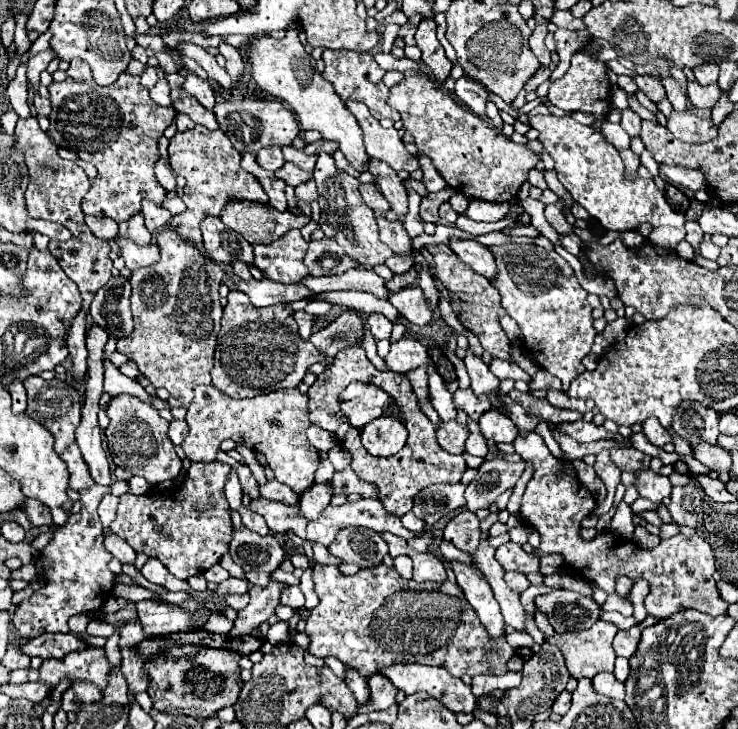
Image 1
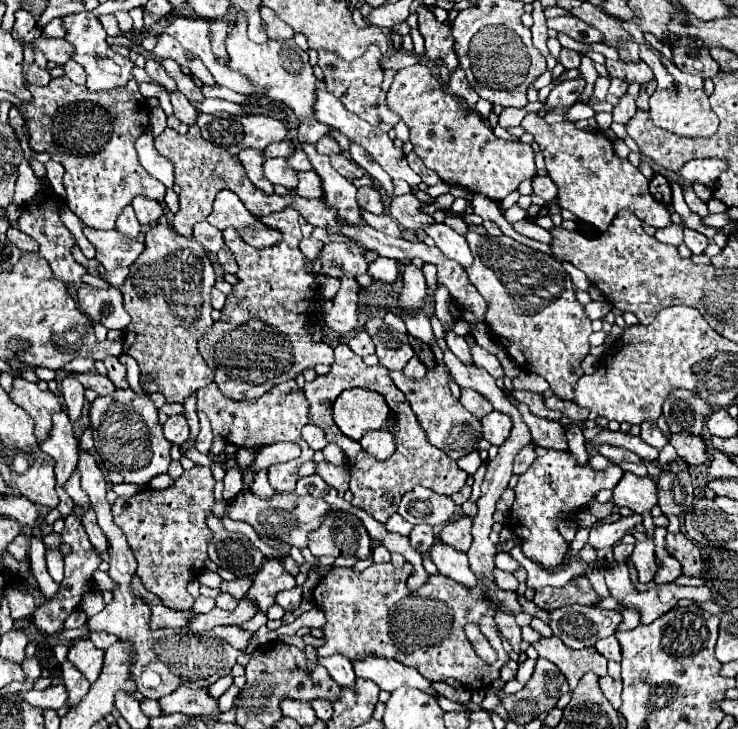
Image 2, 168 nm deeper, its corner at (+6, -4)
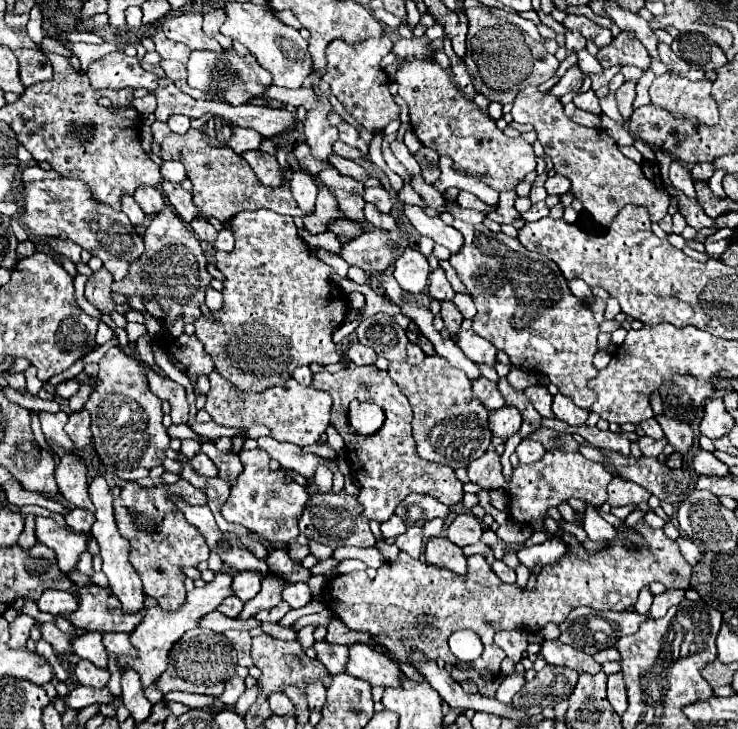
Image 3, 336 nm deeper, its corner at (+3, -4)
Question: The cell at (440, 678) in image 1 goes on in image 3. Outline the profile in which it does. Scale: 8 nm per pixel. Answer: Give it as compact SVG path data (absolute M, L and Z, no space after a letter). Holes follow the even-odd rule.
M352 644L350 646L350 660L346 664L346 672L354 678L366 680L370 686L398 686L402 672L398 670L396 662L388 660L372 646L366 644Z

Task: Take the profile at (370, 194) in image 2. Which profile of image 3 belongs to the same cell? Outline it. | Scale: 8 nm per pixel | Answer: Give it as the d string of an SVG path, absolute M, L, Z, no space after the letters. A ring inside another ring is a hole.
M378 186L378 188L366 188L364 200L366 200L366 202L372 202L380 212L390 212L390 210L392 210L390 194L388 194L382 186Z

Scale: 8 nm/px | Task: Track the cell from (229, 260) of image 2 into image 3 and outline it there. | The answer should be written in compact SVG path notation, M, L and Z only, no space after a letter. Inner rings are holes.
M222 228L222 230L218 232L218 238L216 238L214 246L216 246L218 250L224 250L224 252L228 252L228 250L230 250L230 248L234 246L234 238L232 238L232 230L230 230L230 228Z

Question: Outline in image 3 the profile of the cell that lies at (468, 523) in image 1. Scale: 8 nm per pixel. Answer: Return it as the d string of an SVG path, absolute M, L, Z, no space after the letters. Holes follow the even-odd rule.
M458 514L450 522L450 526L446 530L446 536L454 544L458 544L462 548L462 546L478 542L480 536L482 536L482 532L484 532L484 524L476 516L472 516L472 514Z

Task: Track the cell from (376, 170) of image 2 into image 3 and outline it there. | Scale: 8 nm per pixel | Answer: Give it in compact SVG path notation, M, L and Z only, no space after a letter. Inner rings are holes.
M338 124L338 132L340 132L340 140L342 142L346 142L346 144L350 144L350 146L354 146L354 148L358 148L364 156L368 156L368 144L360 138L360 134L350 126L350 124Z

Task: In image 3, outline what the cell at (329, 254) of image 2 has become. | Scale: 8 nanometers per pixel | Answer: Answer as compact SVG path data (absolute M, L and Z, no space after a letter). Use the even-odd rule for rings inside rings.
M368 230L352 242L344 244L342 258L350 266L358 266L364 272L382 272L396 262L408 248L408 232L402 230Z

